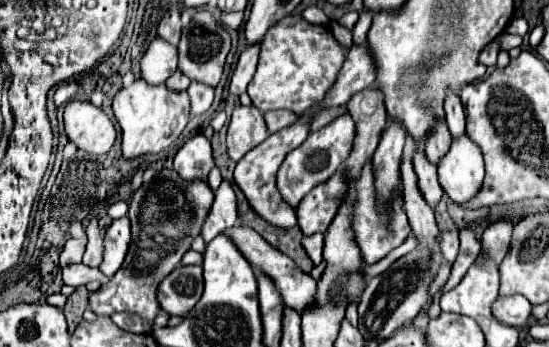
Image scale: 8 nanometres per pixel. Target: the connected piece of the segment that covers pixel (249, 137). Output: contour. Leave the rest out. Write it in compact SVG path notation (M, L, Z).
M236 107L227 131L227 154L232 161L240 161L250 149L260 145L268 137L264 115L252 107Z

